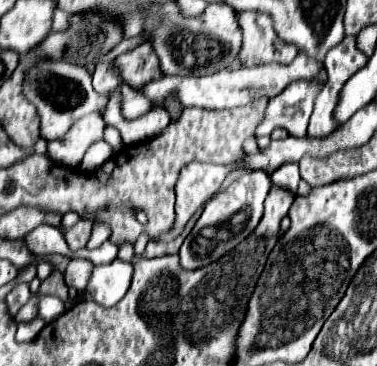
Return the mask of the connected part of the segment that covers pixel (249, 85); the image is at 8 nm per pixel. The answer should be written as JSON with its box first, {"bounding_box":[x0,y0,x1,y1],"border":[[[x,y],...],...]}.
{"bounding_box":[144,52,322,110],"border":[[[298,52],[298,56],[290,64],[264,64],[264,66],[254,66],[254,68],[238,68],[238,70],[222,70],[216,74],[208,76],[164,76],[154,80],[144,86],[144,94],[154,100],[162,100],[162,96],[170,94],[176,90],[178,100],[184,106],[196,106],[196,108],[208,108],[208,110],[228,110],[236,106],[246,106],[254,98],[266,96],[268,100],[280,94],[288,84],[296,80],[310,80],[322,70],[322,62],[312,60],[304,52]]]}

